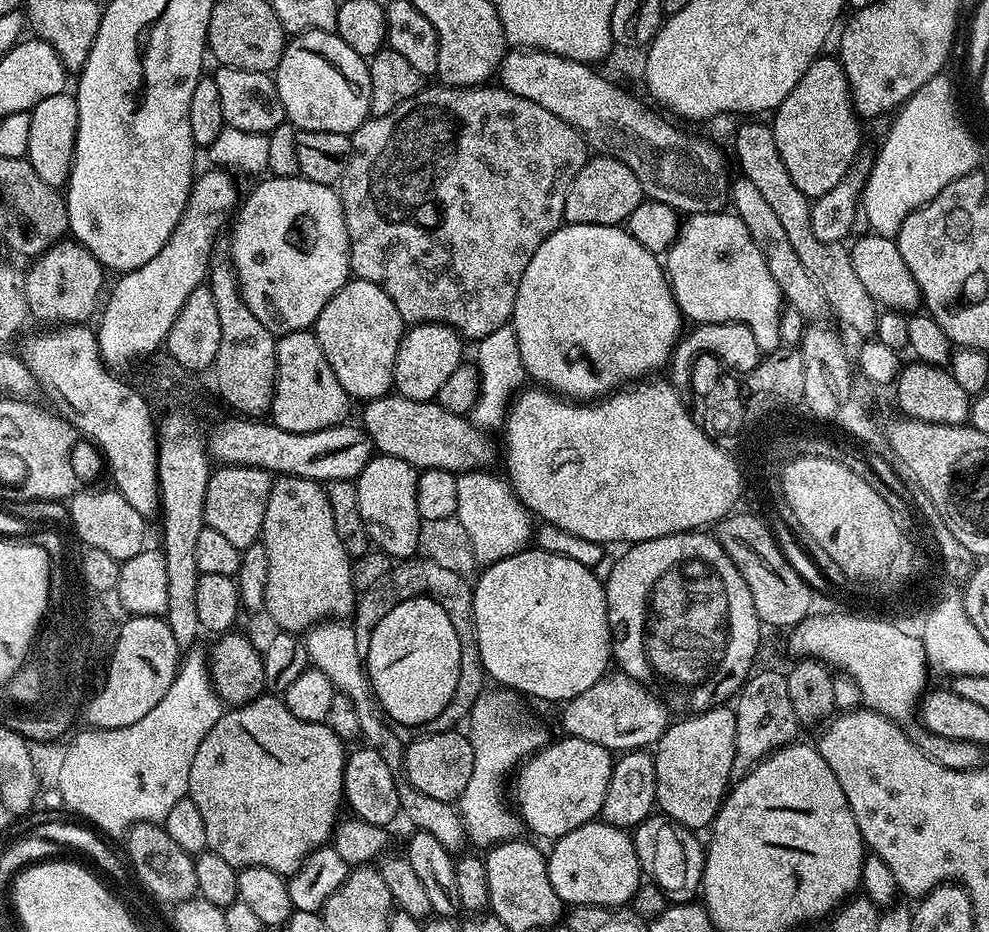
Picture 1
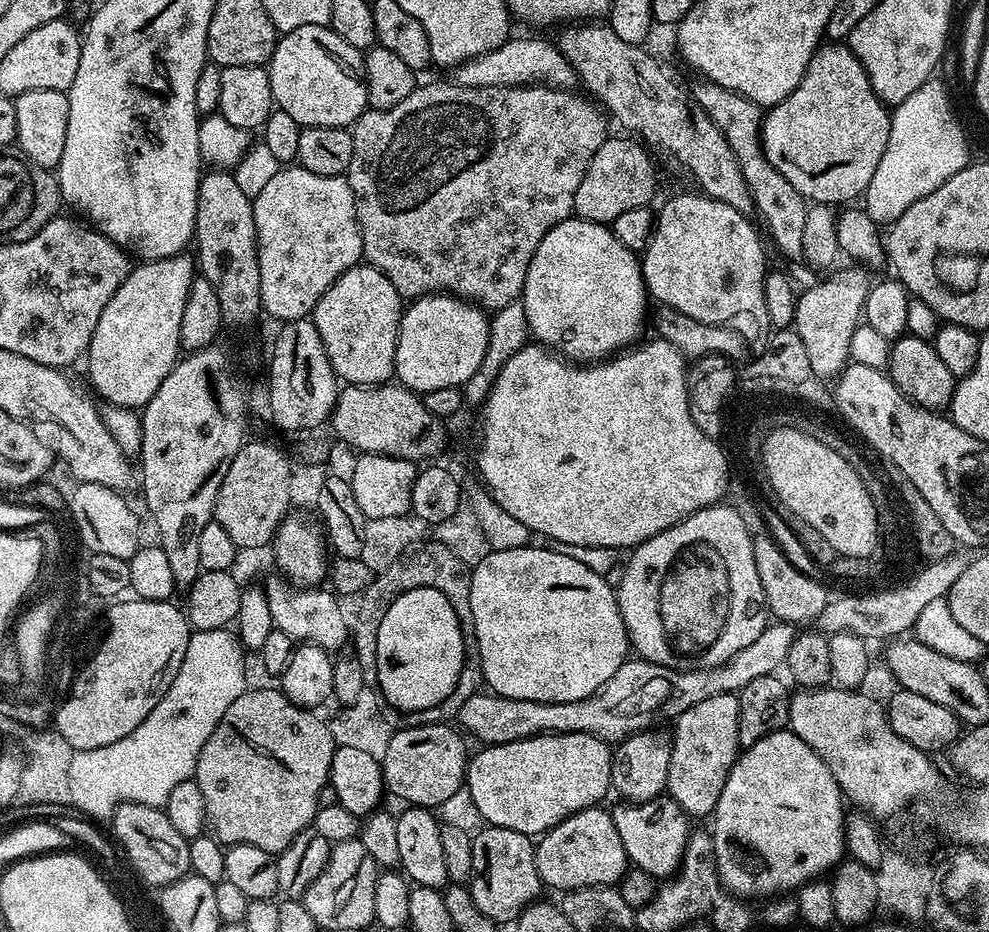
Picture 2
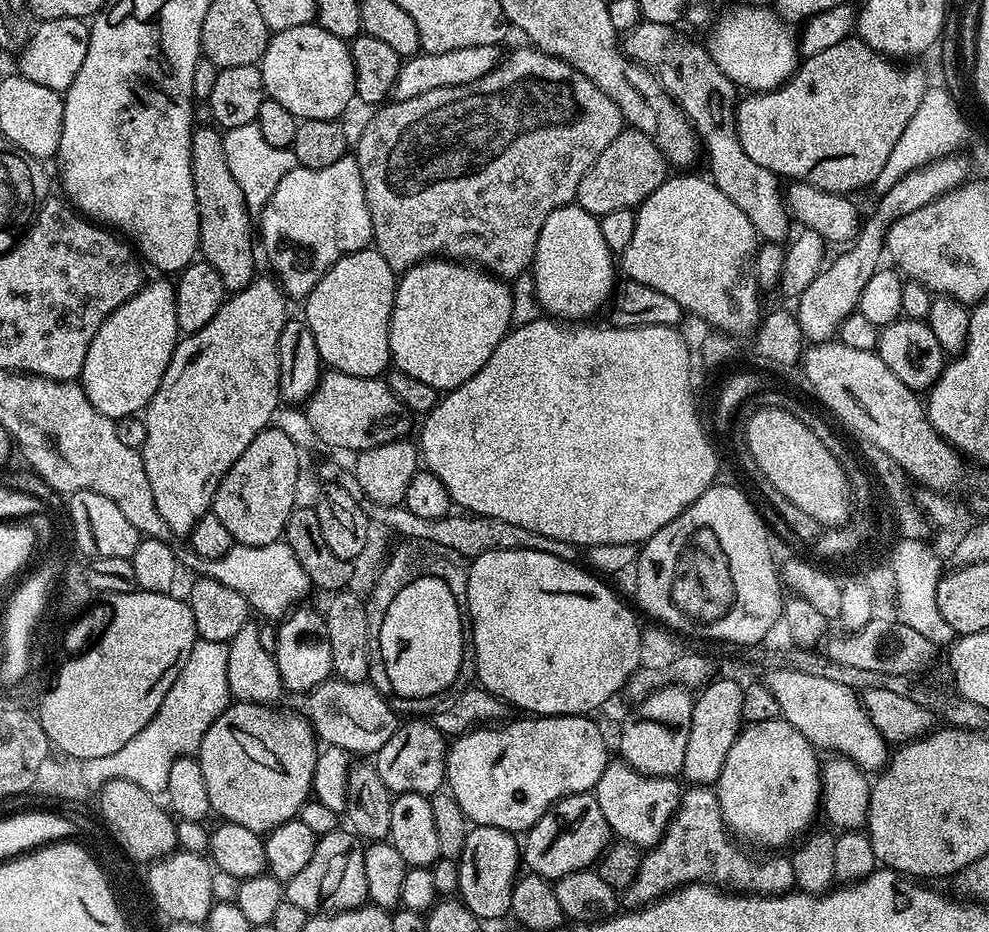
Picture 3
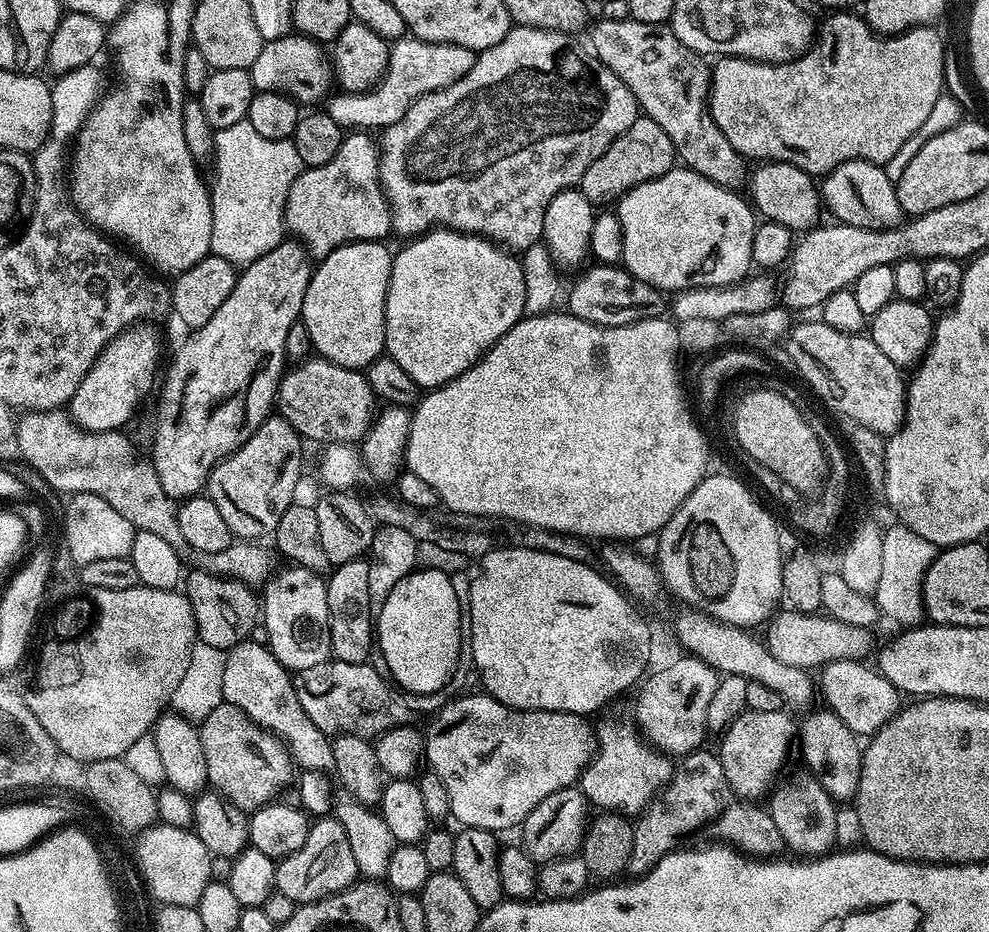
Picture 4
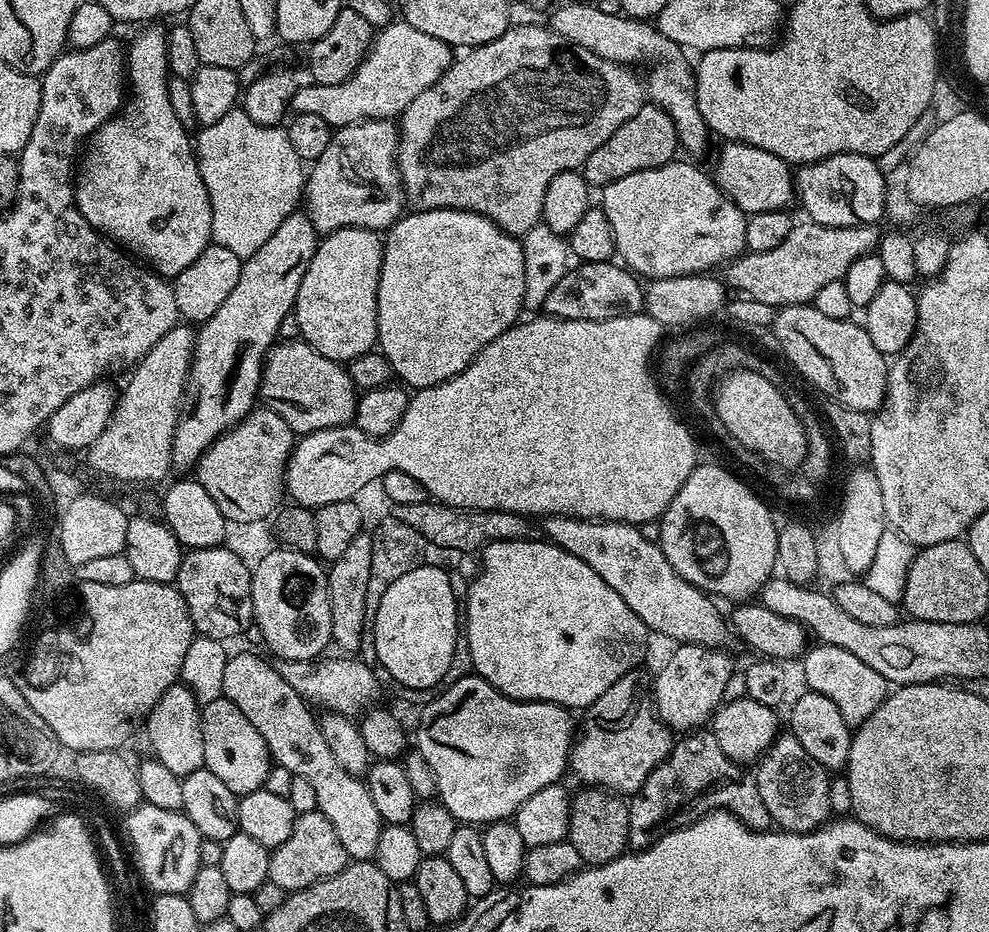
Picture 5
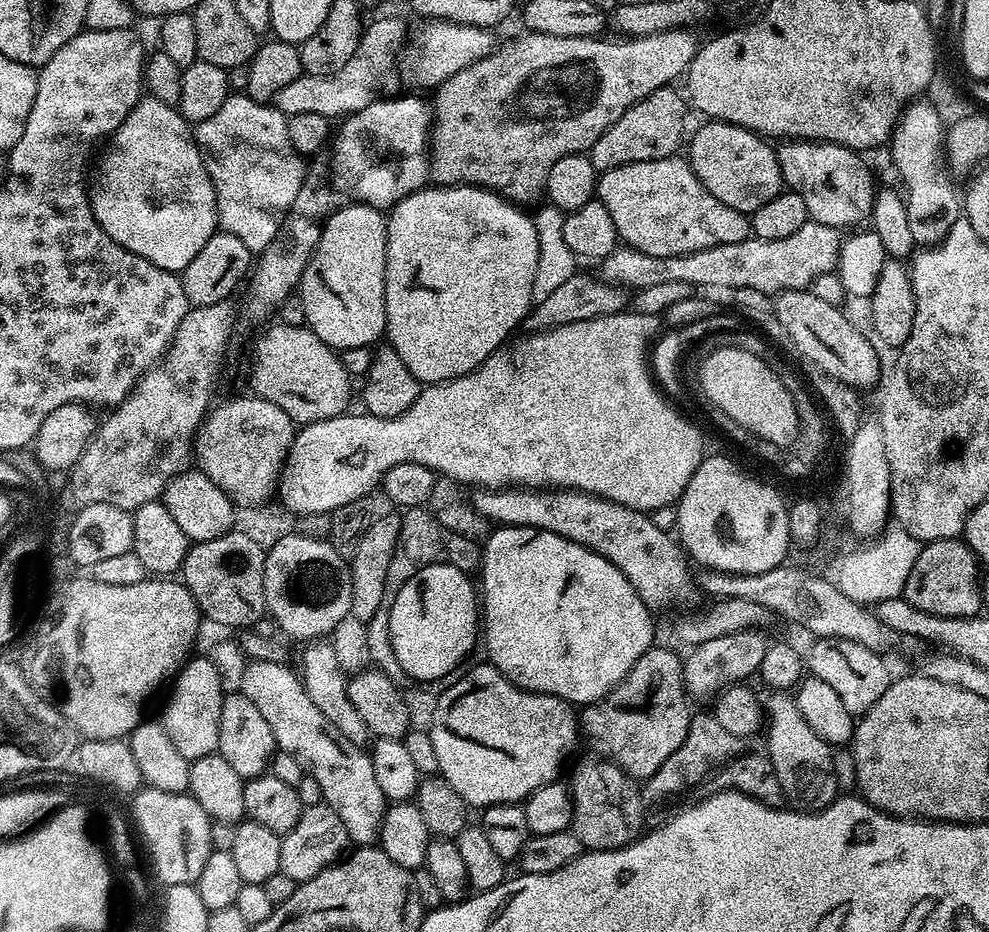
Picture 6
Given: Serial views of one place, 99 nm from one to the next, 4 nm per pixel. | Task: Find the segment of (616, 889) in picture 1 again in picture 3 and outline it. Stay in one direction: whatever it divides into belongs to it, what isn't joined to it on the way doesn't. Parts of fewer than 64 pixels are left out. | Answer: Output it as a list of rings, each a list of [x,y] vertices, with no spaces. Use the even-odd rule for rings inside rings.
[[[579,792],[554,802],[548,807],[546,814],[542,814],[542,818],[538,818],[538,822],[534,822],[534,826],[528,829],[522,840],[522,860],[528,872],[555,882],[561,880],[566,874],[574,874],[583,868],[592,868],[608,851],[609,843],[608,823],[602,815],[595,795],[592,792]]]

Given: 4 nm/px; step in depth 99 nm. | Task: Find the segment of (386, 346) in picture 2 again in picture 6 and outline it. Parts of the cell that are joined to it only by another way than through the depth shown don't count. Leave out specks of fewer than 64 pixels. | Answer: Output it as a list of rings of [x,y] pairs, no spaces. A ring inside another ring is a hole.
[[[355,202],[340,208],[325,219],[324,227],[306,270],[300,276],[298,299],[305,312],[304,323],[309,332],[333,350],[348,348],[367,349],[376,339],[381,339],[384,330],[384,250],[386,216],[383,211]]]

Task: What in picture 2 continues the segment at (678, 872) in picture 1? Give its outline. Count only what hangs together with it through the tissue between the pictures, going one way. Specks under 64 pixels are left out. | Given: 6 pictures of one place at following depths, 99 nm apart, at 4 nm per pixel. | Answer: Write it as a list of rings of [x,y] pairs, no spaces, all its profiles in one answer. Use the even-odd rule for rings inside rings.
[[[663,794],[641,804],[620,802],[617,808],[611,809],[611,814],[614,826],[618,826],[618,838],[622,838],[629,865],[646,870],[646,874],[657,878],[675,876],[690,835],[690,817],[678,802]]]

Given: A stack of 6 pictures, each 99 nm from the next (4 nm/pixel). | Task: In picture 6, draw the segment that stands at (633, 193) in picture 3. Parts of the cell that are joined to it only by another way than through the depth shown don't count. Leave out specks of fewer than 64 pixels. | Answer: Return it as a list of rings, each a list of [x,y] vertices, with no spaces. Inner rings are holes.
[[[665,86],[654,90],[654,94],[650,94],[646,98],[642,98],[634,106],[630,106],[630,110],[626,110],[626,114],[622,114],[622,118],[618,118],[618,122],[614,122],[602,134],[602,138],[598,138],[598,142],[594,142],[594,146],[589,148],[587,155],[592,159],[597,173],[609,172],[618,166],[626,166],[634,162],[654,162],[655,160],[664,160],[667,156],[676,156],[678,150],[676,147],[685,139],[684,136],[684,108],[686,109],[686,100],[683,95],[680,96],[675,92],[675,87]]]

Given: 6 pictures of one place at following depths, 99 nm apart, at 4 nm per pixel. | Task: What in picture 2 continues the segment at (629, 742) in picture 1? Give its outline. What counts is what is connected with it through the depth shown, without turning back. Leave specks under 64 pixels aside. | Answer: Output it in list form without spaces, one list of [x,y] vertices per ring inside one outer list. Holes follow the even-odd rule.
[[[783,622],[769,623],[768,627],[746,646],[746,650],[738,650],[734,658],[727,660],[717,668],[693,667],[691,670],[673,670],[660,668],[648,660],[629,658],[618,671],[612,675],[590,698],[582,698],[578,702],[526,702],[511,700],[505,696],[497,696],[488,690],[475,692],[462,706],[458,724],[469,737],[481,740],[481,745],[509,744],[515,740],[525,740],[531,736],[557,736],[581,732],[590,734],[605,742],[619,742],[628,737],[655,729],[663,720],[671,721],[682,715],[690,706],[702,702],[706,698],[714,698],[714,694],[723,692],[739,692],[754,678],[773,675],[776,667],[783,665],[788,659],[788,651],[798,634],[791,624]]]

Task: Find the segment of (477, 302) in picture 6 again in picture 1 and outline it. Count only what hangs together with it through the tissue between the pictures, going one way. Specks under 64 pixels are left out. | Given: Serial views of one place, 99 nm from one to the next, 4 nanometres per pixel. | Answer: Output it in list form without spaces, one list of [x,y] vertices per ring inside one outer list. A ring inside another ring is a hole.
[[[448,324],[411,325],[400,339],[398,358],[394,362],[392,383],[395,391],[408,400],[435,401],[446,378],[458,370],[465,359],[464,347],[466,344],[460,333]]]

